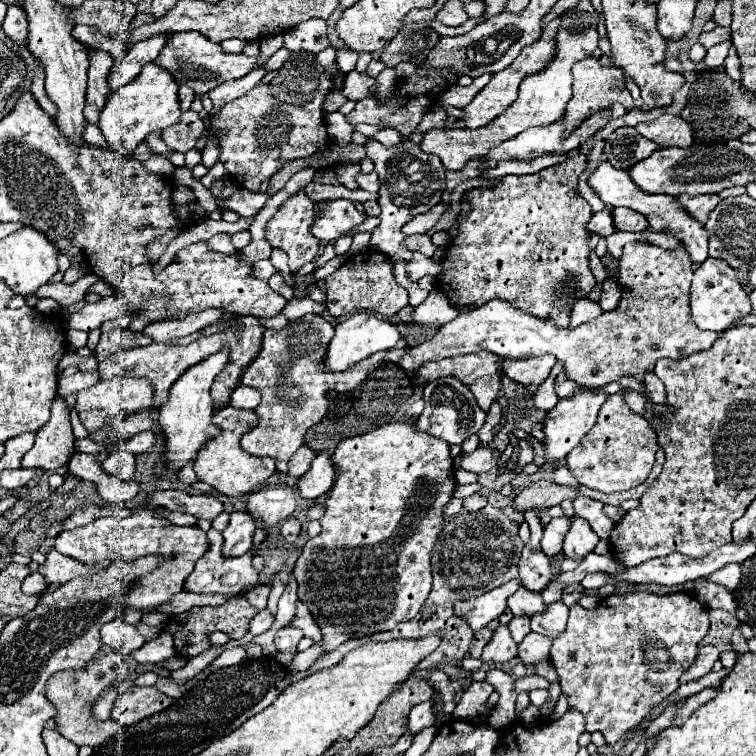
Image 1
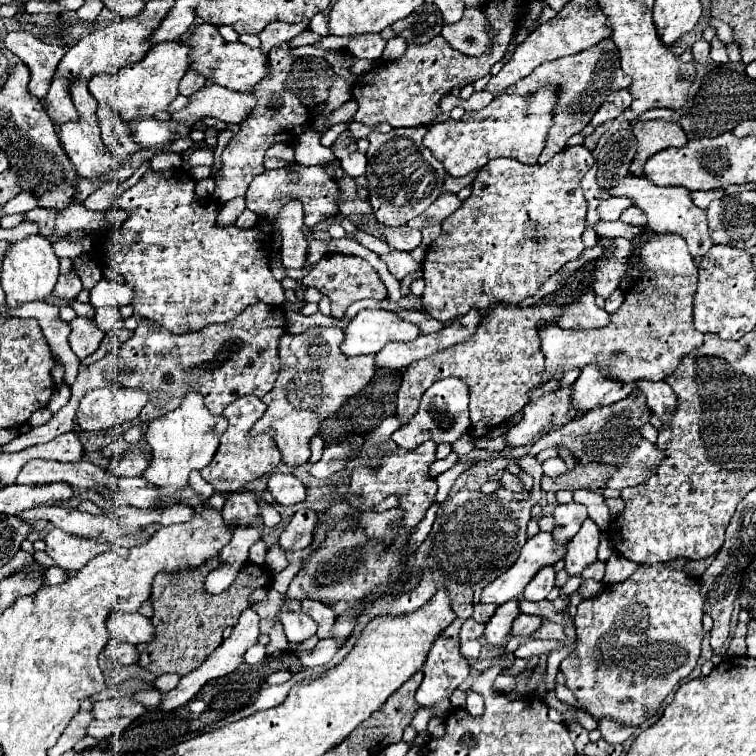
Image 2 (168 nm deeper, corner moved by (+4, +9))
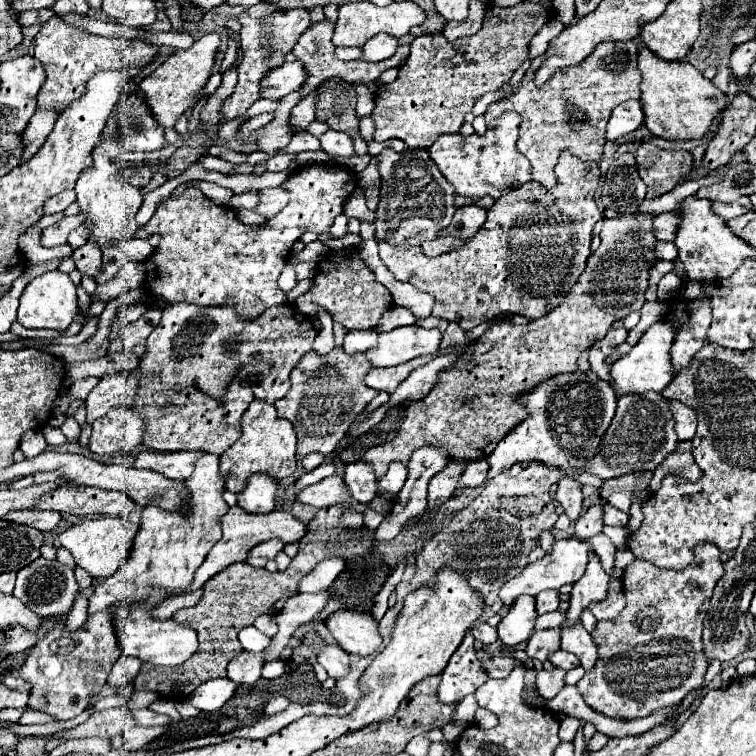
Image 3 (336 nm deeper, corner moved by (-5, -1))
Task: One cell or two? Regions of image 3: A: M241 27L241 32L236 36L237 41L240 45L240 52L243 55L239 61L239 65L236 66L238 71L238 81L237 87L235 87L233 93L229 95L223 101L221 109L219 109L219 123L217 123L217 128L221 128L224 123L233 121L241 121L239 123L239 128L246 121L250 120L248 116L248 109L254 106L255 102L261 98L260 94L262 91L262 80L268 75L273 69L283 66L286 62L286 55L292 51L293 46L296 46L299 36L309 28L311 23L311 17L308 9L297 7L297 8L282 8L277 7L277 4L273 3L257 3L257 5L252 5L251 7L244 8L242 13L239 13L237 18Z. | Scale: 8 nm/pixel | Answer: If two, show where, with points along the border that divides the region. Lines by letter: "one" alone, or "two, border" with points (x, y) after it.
A: one

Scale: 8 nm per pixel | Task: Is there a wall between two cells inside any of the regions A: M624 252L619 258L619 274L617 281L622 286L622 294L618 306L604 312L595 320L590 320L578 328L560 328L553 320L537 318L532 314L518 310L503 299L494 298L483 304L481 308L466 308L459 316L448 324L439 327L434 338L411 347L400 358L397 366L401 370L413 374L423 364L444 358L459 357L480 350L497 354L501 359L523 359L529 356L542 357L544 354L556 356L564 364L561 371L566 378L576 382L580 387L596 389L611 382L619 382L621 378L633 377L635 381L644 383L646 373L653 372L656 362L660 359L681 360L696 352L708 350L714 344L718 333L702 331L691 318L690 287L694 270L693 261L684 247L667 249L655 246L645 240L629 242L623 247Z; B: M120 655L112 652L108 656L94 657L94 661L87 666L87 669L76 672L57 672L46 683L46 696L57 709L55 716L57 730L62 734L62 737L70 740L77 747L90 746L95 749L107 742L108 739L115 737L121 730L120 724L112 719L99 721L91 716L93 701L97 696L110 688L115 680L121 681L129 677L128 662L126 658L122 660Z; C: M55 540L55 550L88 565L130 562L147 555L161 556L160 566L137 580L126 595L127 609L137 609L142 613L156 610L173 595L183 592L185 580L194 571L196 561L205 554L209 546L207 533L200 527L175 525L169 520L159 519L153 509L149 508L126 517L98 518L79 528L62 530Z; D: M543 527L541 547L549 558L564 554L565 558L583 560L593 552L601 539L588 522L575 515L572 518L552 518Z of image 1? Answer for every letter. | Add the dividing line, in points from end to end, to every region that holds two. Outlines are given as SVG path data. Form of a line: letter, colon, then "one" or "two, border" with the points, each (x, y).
A: one
B: one
C: one
D: two, border (572, 518), (564, 534), (563, 553)

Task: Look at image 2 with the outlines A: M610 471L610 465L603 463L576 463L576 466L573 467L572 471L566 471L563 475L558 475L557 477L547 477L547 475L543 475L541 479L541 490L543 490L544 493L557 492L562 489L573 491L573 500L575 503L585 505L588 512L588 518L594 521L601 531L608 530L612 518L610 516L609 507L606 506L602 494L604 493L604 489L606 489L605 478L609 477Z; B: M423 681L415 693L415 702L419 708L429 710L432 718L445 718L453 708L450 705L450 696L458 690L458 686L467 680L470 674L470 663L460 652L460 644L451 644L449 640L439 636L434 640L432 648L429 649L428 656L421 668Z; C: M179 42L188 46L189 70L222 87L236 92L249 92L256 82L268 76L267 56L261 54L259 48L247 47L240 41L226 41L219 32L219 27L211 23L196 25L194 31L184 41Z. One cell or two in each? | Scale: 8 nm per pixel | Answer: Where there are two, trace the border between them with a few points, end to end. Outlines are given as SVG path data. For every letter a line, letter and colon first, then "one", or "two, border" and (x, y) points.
A: two, border (573, 491), (585, 488), (601, 494)
B: one
C: one

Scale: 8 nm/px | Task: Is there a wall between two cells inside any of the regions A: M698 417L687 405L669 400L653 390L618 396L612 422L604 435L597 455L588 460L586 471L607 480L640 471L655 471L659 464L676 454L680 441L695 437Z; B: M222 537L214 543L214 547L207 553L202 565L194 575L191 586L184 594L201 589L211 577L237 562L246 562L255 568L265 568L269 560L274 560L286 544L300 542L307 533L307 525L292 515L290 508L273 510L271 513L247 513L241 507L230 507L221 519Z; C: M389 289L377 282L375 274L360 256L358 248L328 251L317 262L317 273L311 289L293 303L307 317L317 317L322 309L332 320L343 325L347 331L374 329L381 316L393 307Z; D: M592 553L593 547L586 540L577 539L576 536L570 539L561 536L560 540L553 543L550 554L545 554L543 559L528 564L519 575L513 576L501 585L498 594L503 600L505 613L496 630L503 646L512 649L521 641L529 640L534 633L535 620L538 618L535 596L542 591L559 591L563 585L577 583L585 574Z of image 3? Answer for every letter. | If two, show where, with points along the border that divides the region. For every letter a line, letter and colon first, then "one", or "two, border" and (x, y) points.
A: two, border (671, 400), (670, 407), (674, 418), (675, 432), (680, 440)
B: two, border (285, 544), (278, 538), (259, 542), (248, 553), (246, 561)
C: one
D: two, border (534, 597), (530, 594), (521, 593), (512, 602), (507, 611)

